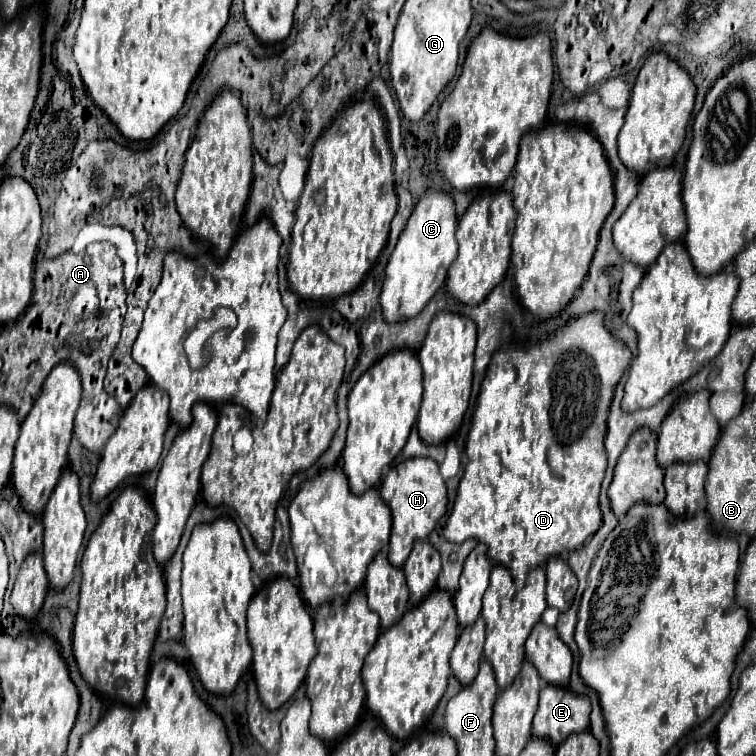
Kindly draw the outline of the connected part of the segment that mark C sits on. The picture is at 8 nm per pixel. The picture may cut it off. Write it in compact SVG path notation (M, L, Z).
M427 190L417 202L399 242L385 268L383 290L379 296L383 318L387 322L403 322L415 318L431 300L431 296L445 284L447 270L457 258L457 214L453 198L439 190Z

